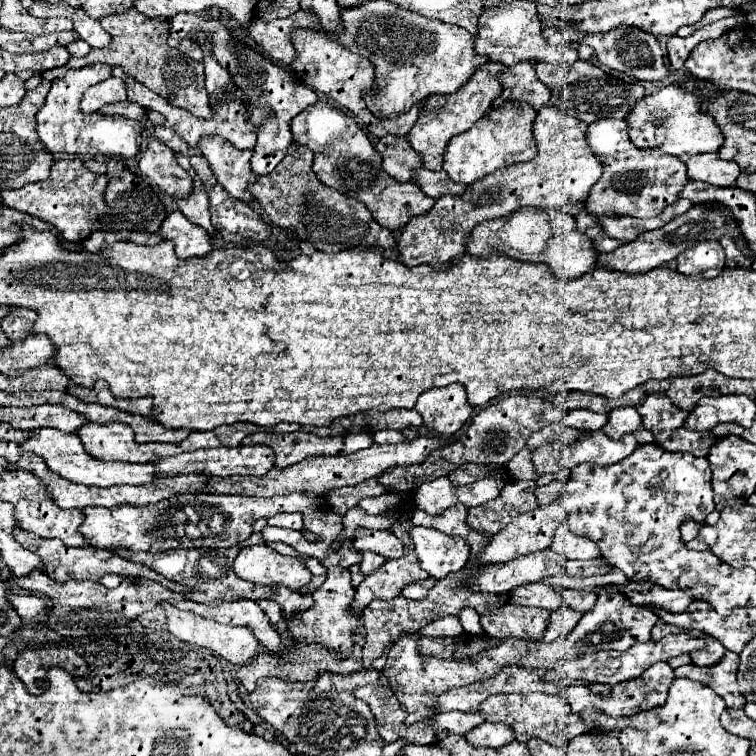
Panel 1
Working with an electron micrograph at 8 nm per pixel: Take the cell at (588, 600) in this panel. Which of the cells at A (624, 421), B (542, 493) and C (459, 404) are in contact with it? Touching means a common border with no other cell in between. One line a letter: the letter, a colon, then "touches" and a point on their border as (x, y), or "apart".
A: apart
B: apart
C: apart

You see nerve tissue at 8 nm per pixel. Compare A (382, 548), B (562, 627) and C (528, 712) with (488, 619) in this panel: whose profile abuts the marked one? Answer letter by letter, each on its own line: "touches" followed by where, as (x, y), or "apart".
A: apart
B: touches (546, 627)
C: apart

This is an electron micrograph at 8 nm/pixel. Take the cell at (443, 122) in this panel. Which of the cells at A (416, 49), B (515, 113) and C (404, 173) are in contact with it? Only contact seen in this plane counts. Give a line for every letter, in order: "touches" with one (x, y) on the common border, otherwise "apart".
A: touches (457, 88)
B: touches (461, 132)
C: touches (414, 150)

